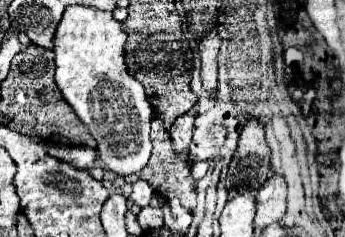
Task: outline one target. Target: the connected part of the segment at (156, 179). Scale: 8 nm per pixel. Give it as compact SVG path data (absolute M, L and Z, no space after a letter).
M158 117L152 121L150 139L154 149L148 165L140 173L126 177L126 181L134 183L138 179L146 179L156 189L156 193L174 195L182 201L182 205L188 211L192 211L196 205L196 195L194 195L194 179L190 175L188 159L172 151L168 133Z

